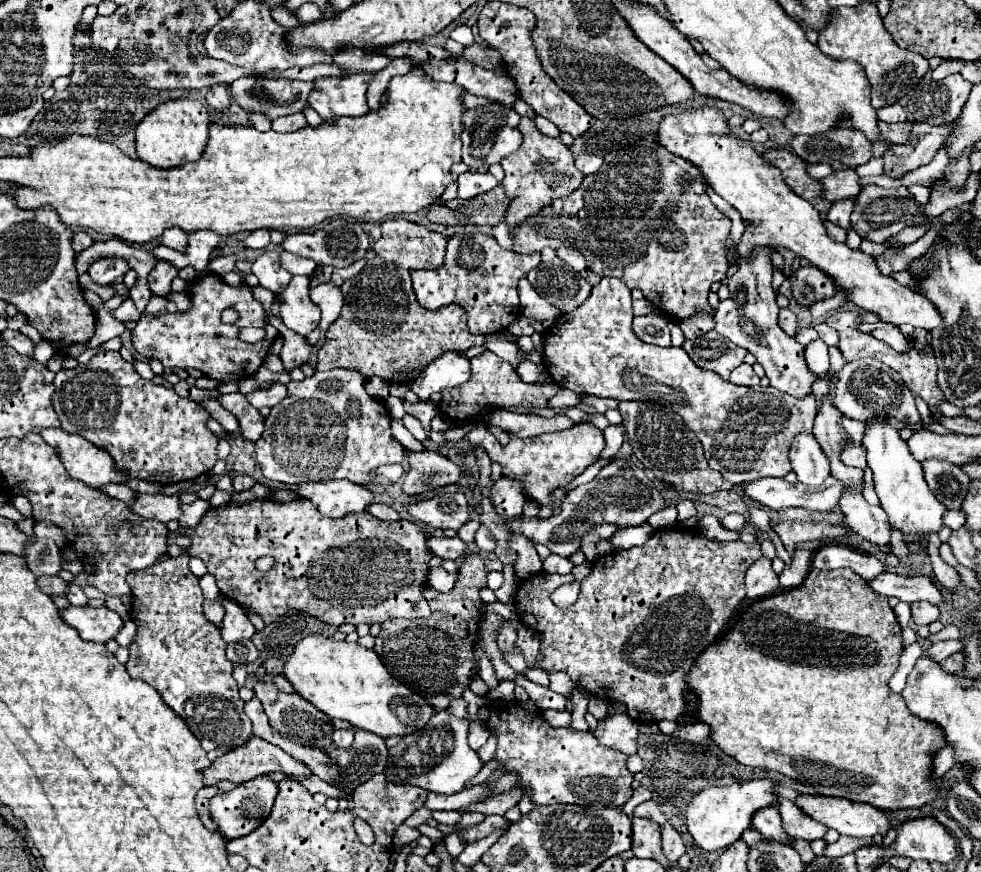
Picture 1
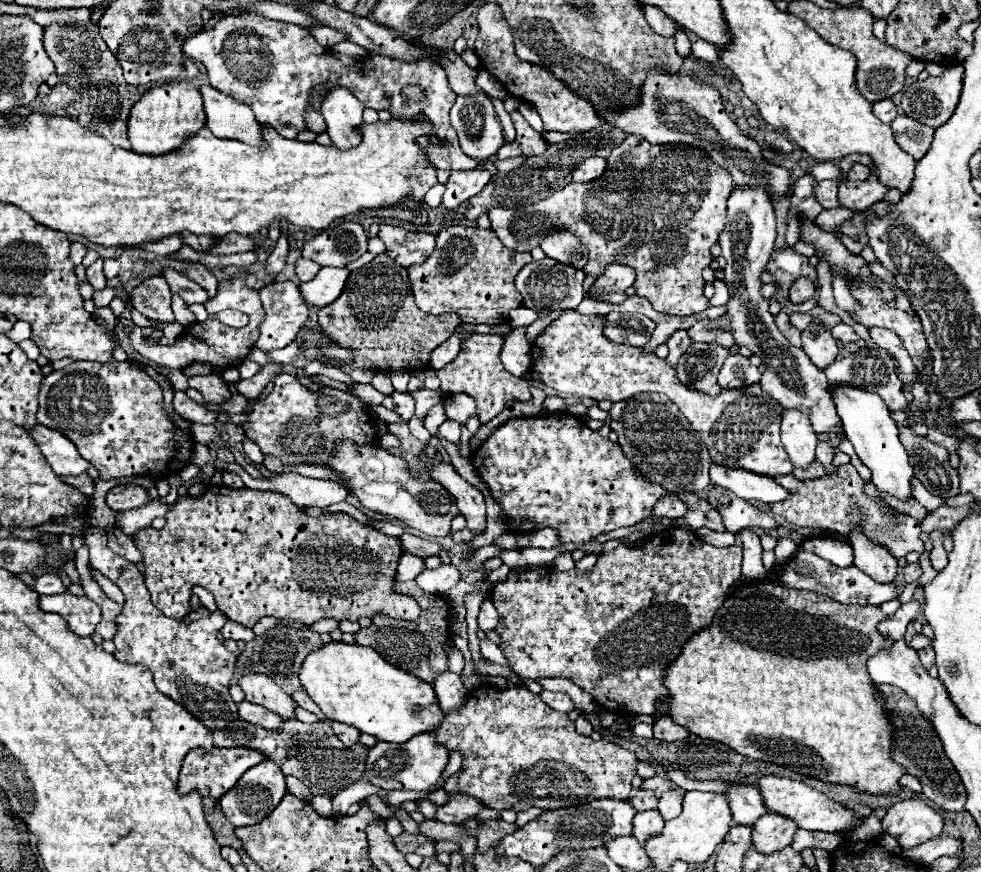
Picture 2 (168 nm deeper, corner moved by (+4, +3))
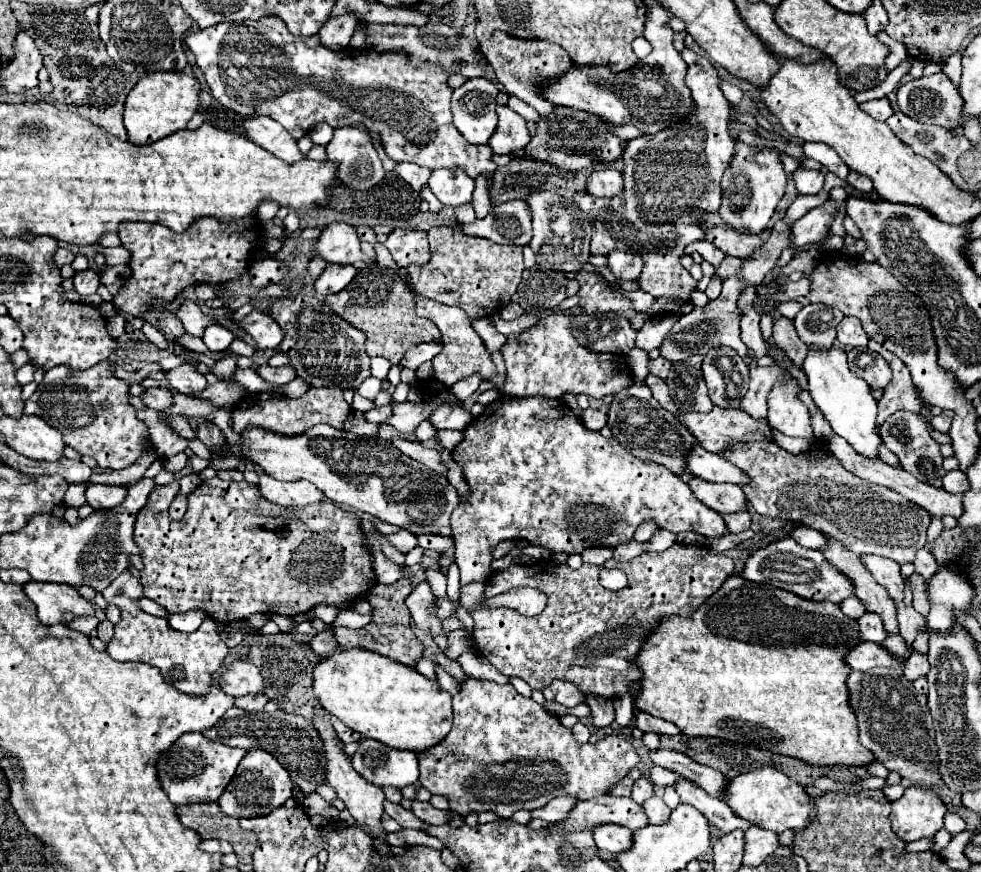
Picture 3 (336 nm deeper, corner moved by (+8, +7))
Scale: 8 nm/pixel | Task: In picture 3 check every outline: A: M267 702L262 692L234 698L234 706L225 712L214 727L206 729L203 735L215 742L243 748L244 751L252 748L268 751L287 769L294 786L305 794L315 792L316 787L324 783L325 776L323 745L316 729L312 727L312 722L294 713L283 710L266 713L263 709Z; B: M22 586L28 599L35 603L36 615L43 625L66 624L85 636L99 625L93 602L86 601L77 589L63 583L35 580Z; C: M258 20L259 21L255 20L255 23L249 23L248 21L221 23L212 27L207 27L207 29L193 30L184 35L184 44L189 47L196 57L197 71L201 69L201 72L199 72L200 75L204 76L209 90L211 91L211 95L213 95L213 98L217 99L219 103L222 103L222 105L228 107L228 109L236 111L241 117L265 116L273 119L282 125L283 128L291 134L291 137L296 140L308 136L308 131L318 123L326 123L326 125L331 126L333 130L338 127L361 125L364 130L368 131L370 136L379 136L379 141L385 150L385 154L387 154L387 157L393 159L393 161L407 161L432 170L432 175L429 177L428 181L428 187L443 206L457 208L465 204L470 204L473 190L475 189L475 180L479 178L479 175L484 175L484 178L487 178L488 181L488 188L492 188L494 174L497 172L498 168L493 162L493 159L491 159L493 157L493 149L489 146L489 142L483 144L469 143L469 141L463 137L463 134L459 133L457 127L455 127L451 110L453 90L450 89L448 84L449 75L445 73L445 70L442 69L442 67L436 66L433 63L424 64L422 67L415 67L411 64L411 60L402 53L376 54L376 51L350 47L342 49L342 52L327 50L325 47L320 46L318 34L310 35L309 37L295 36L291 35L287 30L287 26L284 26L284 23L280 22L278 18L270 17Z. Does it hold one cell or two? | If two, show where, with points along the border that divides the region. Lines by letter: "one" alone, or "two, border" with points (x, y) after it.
A: two, border (234, 706), (250, 711), (263, 711)
B: two, border (93, 615), (75, 616), (66, 624)
C: two, border (432, 170), (437, 167), (460, 169), (474, 180)

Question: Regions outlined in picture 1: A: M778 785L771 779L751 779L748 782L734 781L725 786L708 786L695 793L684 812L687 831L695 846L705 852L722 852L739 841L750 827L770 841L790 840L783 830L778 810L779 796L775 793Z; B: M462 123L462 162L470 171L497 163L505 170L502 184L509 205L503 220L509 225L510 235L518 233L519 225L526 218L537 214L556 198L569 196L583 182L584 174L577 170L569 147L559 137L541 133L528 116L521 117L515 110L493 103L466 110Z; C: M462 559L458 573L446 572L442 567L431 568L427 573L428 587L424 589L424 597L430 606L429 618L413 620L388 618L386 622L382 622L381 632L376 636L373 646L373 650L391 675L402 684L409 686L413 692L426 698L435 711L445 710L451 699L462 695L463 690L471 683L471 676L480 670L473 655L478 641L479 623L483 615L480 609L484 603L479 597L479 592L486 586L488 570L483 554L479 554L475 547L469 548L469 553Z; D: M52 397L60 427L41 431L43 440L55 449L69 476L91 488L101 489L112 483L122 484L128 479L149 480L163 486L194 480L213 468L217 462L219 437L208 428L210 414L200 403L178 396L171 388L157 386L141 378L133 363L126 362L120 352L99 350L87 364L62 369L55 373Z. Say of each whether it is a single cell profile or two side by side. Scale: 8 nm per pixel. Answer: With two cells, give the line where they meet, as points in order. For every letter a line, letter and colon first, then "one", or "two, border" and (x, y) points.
A: two, border (777, 807), (775, 805), (767, 805), (764, 808), (760, 808), (750, 820), (751, 826)
B: two, border (521, 117), (517, 122), (517, 128), (522, 136), (522, 140), (512, 153), (499, 162)
C: two, border (458, 573), (455, 585), (446, 592), (436, 591), (430, 585), (428, 586)
D: two, border (60, 427), (71, 433), (78, 433), (102, 449), (114, 467), (128, 478)

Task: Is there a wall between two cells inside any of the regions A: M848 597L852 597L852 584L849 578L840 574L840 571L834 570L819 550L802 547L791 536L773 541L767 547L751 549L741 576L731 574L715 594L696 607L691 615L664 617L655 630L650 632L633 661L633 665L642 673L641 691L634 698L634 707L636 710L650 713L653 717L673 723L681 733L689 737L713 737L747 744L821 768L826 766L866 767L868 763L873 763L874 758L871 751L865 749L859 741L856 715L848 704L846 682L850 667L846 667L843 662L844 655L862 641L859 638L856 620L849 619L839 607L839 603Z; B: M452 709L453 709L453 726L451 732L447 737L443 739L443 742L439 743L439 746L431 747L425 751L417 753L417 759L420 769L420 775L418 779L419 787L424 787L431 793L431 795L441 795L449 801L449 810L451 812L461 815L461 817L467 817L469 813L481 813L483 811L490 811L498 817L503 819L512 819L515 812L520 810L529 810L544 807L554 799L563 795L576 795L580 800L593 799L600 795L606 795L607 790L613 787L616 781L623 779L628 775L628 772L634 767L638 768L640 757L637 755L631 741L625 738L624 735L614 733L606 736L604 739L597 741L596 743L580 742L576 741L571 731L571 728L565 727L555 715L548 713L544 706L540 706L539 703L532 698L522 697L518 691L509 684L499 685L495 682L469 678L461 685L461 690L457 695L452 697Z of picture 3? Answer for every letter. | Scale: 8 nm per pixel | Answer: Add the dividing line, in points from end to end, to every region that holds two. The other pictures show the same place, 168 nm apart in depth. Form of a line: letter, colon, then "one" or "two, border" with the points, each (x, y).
A: two, border (741, 576), (748, 580), (783, 588), (811, 601), (829, 601), (838, 604)
B: one

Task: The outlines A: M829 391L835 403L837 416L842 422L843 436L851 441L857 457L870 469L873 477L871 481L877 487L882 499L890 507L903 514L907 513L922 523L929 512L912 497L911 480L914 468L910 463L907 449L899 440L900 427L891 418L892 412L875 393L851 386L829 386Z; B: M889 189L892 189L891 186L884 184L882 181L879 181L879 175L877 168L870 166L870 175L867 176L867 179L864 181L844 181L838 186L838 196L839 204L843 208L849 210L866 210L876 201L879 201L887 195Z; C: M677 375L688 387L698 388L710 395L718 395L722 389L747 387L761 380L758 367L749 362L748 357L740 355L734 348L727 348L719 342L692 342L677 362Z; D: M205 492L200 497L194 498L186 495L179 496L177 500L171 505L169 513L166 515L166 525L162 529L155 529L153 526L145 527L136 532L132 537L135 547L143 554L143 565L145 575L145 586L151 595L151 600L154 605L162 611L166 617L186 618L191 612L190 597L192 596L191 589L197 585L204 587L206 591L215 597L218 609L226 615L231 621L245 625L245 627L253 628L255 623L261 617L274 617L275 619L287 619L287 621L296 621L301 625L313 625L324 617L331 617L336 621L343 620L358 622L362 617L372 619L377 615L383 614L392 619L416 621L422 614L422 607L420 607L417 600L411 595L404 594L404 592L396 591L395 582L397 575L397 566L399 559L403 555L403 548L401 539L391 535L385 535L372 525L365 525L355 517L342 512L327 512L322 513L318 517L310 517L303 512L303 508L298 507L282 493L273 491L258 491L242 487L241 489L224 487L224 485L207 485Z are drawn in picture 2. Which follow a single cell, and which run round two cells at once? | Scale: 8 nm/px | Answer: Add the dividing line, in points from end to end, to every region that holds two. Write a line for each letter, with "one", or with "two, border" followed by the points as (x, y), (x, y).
A: two, border (879, 491), (882, 490), (905, 501), (912, 497)
B: one
C: two, border (735, 351), (724, 361), (716, 374), (717, 382), (722, 388)
D: one

